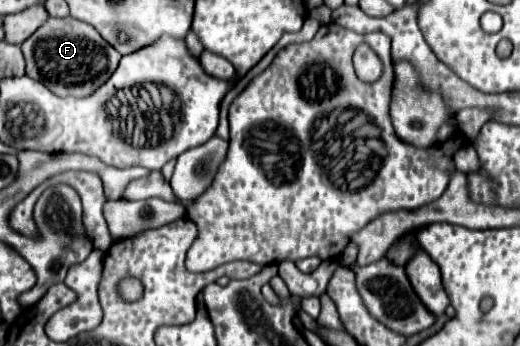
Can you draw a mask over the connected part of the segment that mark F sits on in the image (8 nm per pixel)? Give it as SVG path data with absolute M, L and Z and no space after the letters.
M71 16L49 18L21 44L21 50L27 60L27 74L37 76L59 96L87 96L115 72L121 60L121 54L93 26Z

